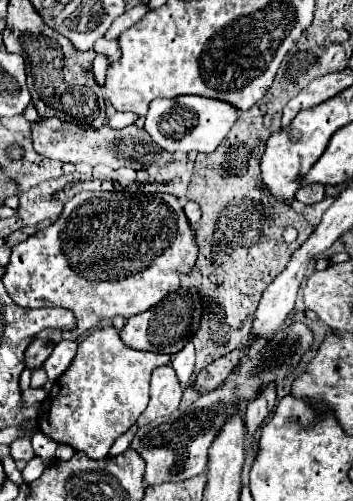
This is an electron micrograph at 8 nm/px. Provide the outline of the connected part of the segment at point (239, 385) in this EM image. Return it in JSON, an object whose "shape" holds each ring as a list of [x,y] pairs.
{"shape":[[[295,321],[287,325],[283,331],[273,333],[273,337],[263,339],[261,345],[253,347],[249,355],[229,373],[229,377],[223,381],[221,387],[203,393],[197,401],[193,401],[187,409],[177,409],[169,417],[159,417],[151,421],[149,425],[141,427],[131,447],[145,459],[145,481],[149,485],[157,485],[163,481],[185,481],[189,477],[195,477],[207,469],[207,449],[219,435],[221,427],[229,417],[233,417],[243,405],[249,405],[257,399],[263,387],[271,383],[281,383],[287,377],[295,375],[301,359],[311,351],[313,347],[313,331],[301,323]]]}

